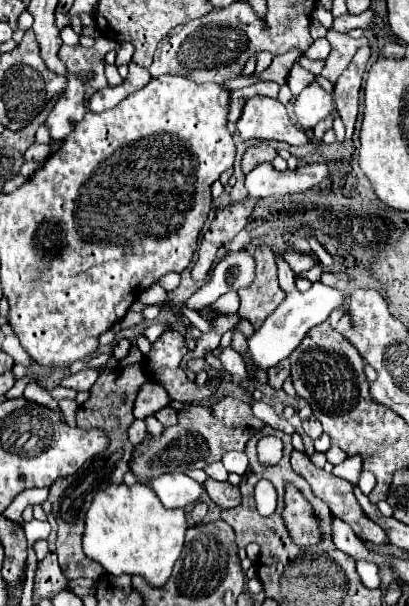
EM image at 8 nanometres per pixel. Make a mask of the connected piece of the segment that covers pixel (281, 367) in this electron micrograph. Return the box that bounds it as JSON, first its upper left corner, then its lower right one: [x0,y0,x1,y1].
[268,359,290,389]

